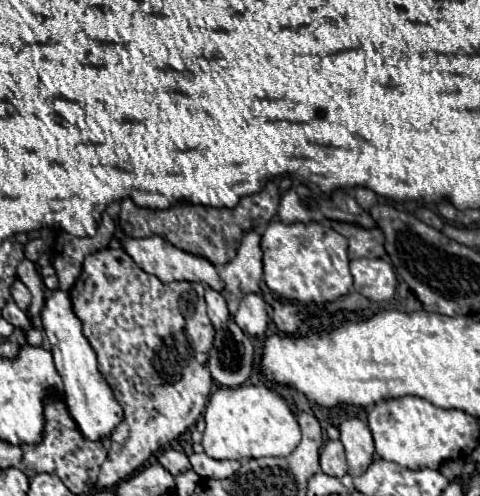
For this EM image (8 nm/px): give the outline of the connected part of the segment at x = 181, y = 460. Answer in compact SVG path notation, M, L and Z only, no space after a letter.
M165 451L161 453L161 457L157 459L171 475L179 475L179 473L185 473L191 469L191 463L187 459L185 453L179 453L179 451Z

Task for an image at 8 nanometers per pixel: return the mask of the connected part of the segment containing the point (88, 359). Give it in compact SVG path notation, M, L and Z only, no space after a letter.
M57 289L51 293L51 297L45 299L45 307L41 311L43 319L43 329L49 337L49 347L53 351L55 367L59 375L63 377L65 385L65 397L67 397L67 407L75 423L79 425L81 433L89 441L99 441L99 439L109 439L115 427L123 421L123 409L115 401L111 387L103 381L97 361L95 361L95 351L91 349L89 341L83 337L79 319L75 313L71 313L71 301L65 291Z

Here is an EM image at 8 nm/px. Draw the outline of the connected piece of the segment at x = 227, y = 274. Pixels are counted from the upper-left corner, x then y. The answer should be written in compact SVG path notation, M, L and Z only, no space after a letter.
M255 231L245 233L241 247L237 249L237 257L218 269L225 284L222 295L227 301L231 321L234 321L241 297L261 291L263 253L259 241L261 237Z

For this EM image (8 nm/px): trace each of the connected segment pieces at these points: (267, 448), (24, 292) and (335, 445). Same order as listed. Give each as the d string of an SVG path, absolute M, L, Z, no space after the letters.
M241 385L217 389L205 409L203 449L211 459L251 459L287 457L301 441L301 429L281 395L265 385Z
M19 279L11 287L11 295L13 295L15 303L19 305L19 309L23 309L23 311L29 309L29 305L31 305L31 293L29 293L29 289Z
M329 441L321 449L321 471L333 477L347 475L347 461L345 461L345 449L341 441Z

